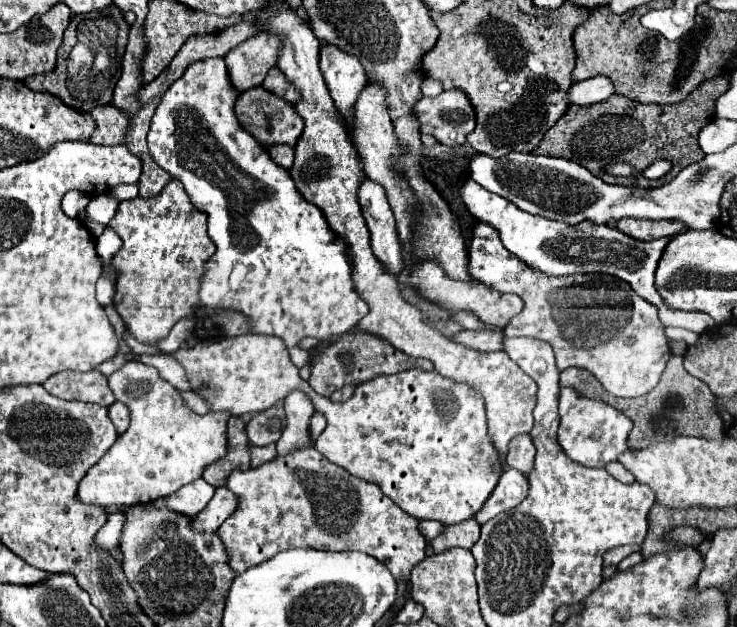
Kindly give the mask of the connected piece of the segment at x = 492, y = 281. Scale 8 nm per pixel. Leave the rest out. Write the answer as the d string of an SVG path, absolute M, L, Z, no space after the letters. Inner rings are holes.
M476 221L472 229L468 255L468 271L476 281L498 291L516 293L524 301L524 309L520 311L520 315L514 317L504 329L506 337L534 337L550 343L556 353L556 363L560 371L564 371L566 367L588 369L598 381L602 381L608 393L618 397L640 397L658 385L660 375L670 359L670 341L664 335L664 325L658 319L658 309L646 303L642 297L638 297L628 283L614 279L598 279L598 273L552 277L542 271L536 271L522 263L514 253L506 251L498 237L498 231L494 231L494 227L490 227L484 221ZM602 297L614 297L614 355L602 345Z

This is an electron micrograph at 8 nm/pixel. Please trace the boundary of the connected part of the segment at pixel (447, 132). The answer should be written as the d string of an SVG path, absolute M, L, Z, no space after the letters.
M442 91L438 97L422 97L412 111L418 117L420 133L432 135L446 147L466 143L466 135L476 125L474 107L462 91Z

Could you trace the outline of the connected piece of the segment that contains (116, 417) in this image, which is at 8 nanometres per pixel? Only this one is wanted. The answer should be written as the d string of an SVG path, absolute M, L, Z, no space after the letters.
M116 401L114 405L110 405L108 411L110 411L110 419L112 419L116 431L122 435L128 429L128 425L130 425L130 411L128 411L128 407L124 403Z

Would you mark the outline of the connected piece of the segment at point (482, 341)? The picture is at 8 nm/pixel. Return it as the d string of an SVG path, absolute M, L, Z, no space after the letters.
M478 329L478 331L462 331L456 335L456 343L480 351L502 351L504 345L504 333L492 331L492 329Z

